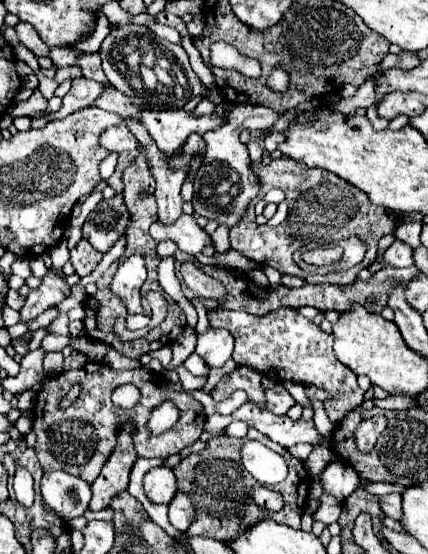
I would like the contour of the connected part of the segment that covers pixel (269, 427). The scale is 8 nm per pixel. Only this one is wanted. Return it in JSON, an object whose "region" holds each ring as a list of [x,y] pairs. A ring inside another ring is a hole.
{"region":[[[252,401],[240,405],[236,411],[230,413],[230,417],[236,421],[244,421],[248,427],[254,427],[256,431],[268,435],[274,443],[280,443],[282,447],[292,447],[296,443],[322,443],[330,447],[330,437],[318,435],[312,421],[292,421],[290,417],[276,417],[274,413],[260,409]]]}

